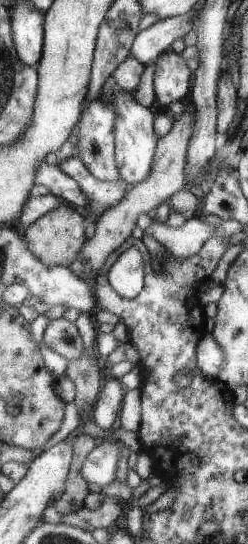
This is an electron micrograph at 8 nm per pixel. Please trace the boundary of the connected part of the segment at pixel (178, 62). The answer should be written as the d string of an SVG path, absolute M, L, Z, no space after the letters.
M166 52L156 59L155 90L158 106L167 109L172 101L184 99L192 90L192 70L178 52Z

